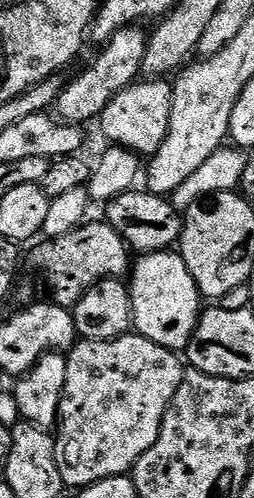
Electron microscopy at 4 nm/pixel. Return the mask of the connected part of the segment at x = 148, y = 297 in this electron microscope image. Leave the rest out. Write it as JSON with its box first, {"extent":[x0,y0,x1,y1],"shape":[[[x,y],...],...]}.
{"extent":[128,250,202,353],"shape":[[[175,250],[155,251],[149,255],[141,254],[140,259],[131,264],[130,286],[128,292],[132,298],[132,325],[135,334],[154,341],[154,345],[162,345],[177,353],[187,352],[188,342],[192,340],[194,329],[200,320],[202,296],[194,277],[190,277],[190,269],[186,269],[186,261]]]}

